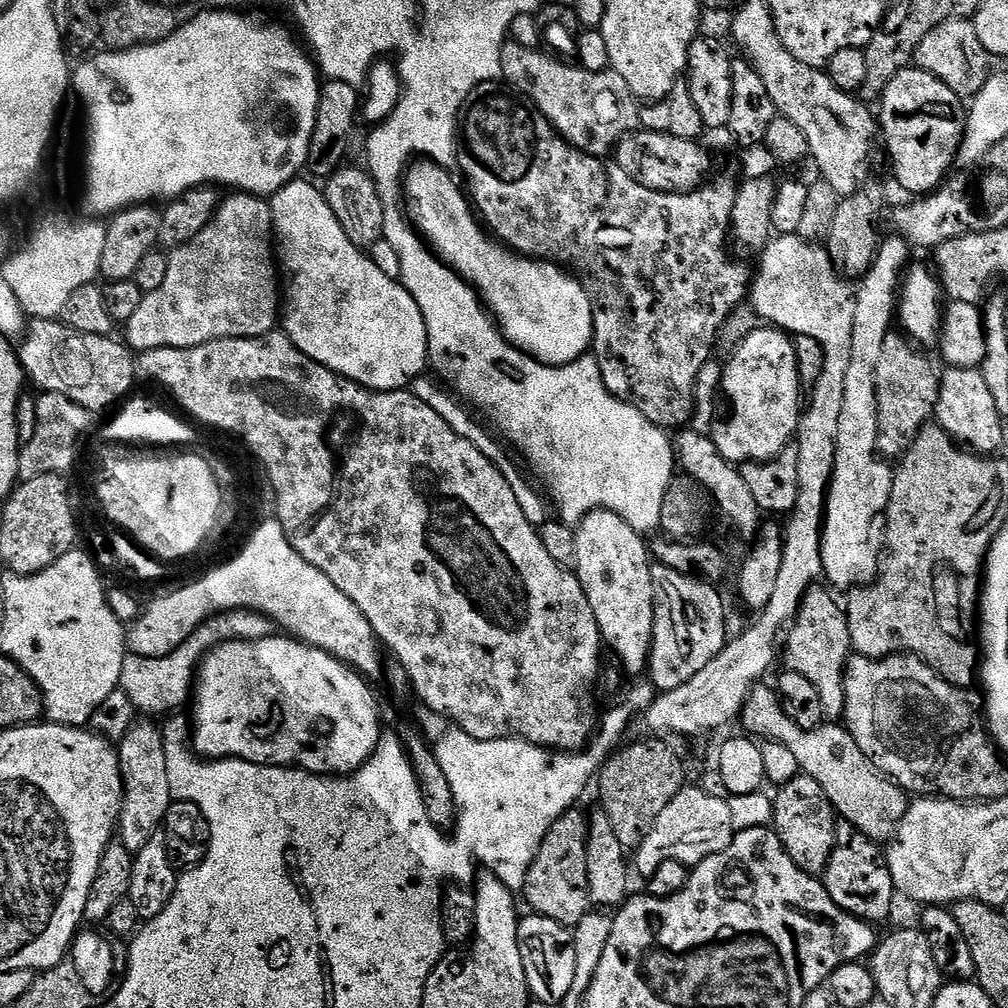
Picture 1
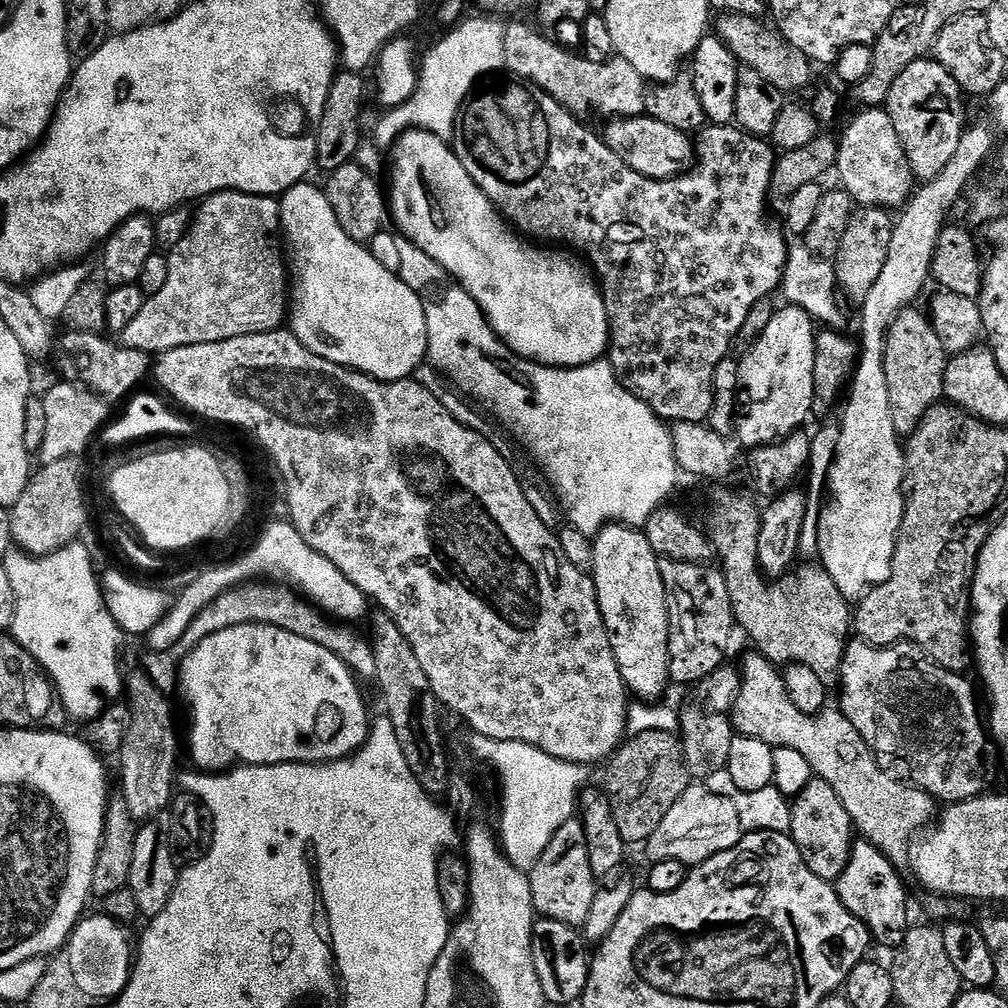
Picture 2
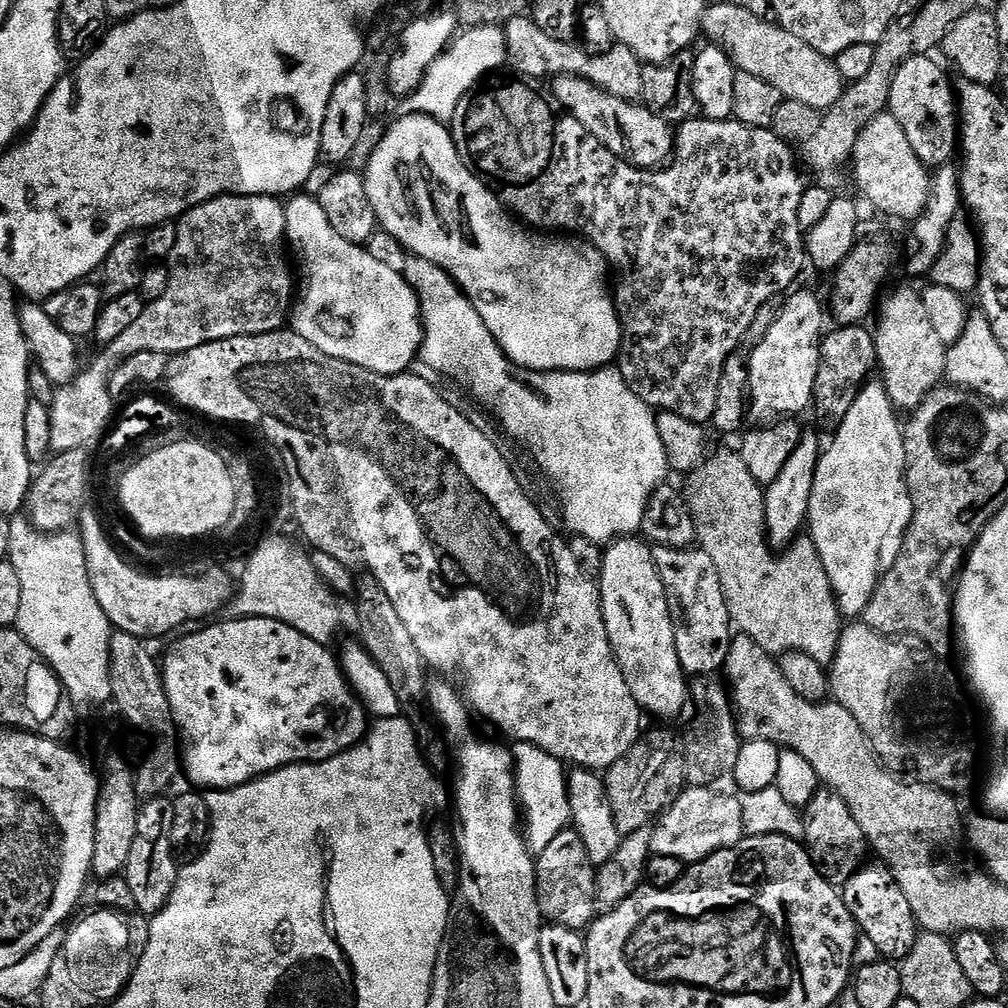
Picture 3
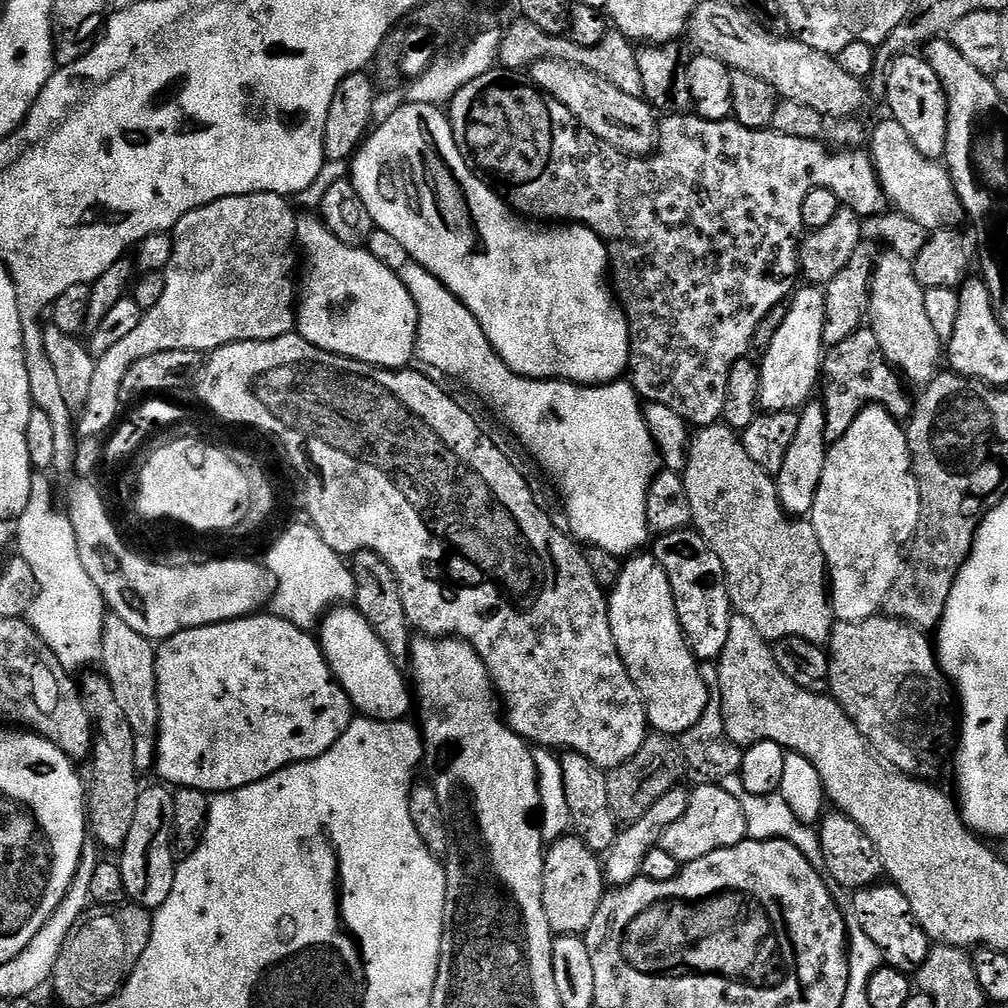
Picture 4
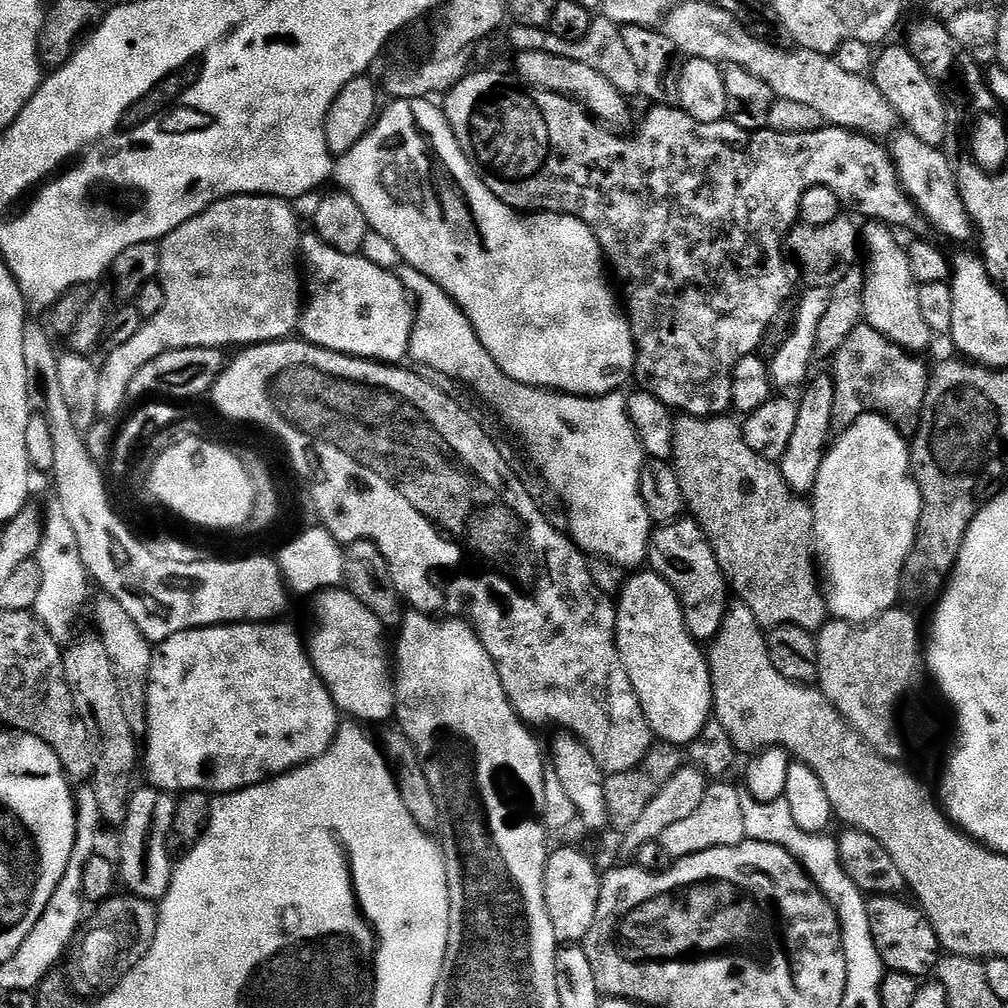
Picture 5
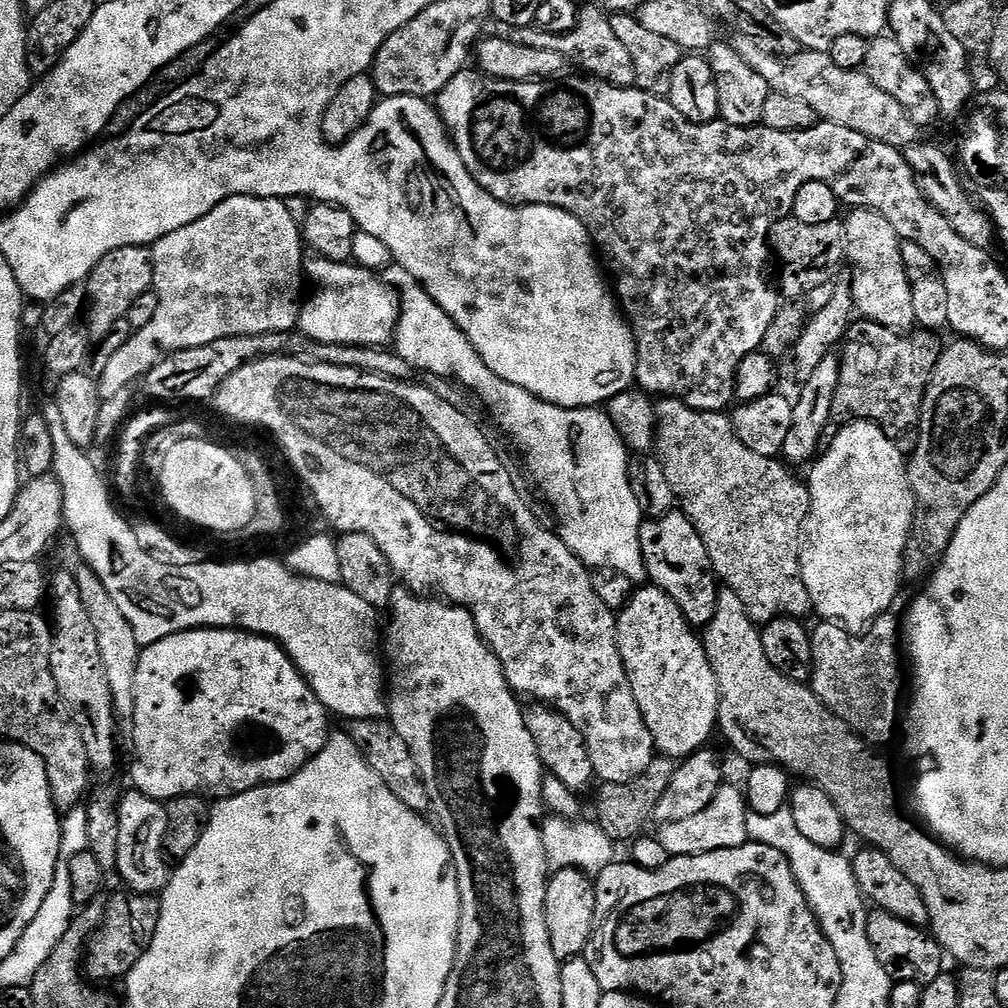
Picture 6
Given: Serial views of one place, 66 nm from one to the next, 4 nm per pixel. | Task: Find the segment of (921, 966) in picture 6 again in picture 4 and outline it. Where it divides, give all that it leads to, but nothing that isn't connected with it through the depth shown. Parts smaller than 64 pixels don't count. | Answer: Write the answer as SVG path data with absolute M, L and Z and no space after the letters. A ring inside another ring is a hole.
M880 882L871 888L859 889L853 896L856 897L853 898L852 904L856 907L857 918L860 919L860 924L858 924L859 931L867 934L870 942L874 942L874 946L878 946L878 950L882 950L884 964L894 970L909 974L915 973L921 968L926 962L928 953L932 951L934 944L922 930L918 918L914 918L914 910L910 910L910 901L906 899L906 894L902 894L902 890L891 882Z

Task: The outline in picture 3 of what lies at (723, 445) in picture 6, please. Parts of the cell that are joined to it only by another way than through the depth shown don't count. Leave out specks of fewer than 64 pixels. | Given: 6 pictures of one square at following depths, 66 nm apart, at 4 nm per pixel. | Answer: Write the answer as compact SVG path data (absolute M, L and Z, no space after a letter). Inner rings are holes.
M713 451L705 459L704 463L700 464L687 477L688 488L686 487L686 499L688 501L688 509L692 515L692 521L694 522L696 544L703 548L706 554L710 554L710 559L714 562L714 566L718 566L718 578L722 582L722 590L728 603L728 614L732 618L733 625L743 635L749 636L754 642L758 642L758 646L762 646L762 650L771 652L773 657L779 658L783 652L805 652L806 654L810 654L810 658L816 659L818 663L825 666L831 665L832 659L836 657L836 647L840 641L840 633L842 631L840 620L842 621L842 613L836 601L834 590L830 586L830 578L826 574L826 566L822 566L822 558L818 554L814 542L810 538L797 538L787 549L777 555L771 545L768 544L766 506L764 505L765 489L756 481L754 474L750 474L750 470L746 470L746 462L742 462L739 451L715 452Z

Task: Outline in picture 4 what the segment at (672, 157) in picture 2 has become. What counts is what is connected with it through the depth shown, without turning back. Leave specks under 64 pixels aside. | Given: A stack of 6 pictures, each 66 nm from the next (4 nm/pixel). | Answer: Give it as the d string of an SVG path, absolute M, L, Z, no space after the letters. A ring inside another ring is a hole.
M565 60L534 62L530 75L535 87L562 102L562 106L574 114L576 121L602 142L614 146L619 152L625 152L627 156L650 156L656 151L660 126L657 113L647 100L626 94L626 90L618 90L614 82Z

